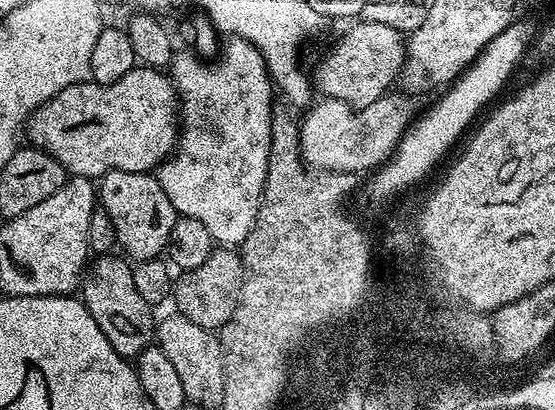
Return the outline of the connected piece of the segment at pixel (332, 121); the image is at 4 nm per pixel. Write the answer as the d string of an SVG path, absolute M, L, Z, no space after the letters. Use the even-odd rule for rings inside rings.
M395 94L382 95L373 101L373 105L358 109L336 99L319 101L323 103L317 104L301 119L299 147L303 151L304 163L321 171L340 173L370 173L386 164L416 114L406 94Z

